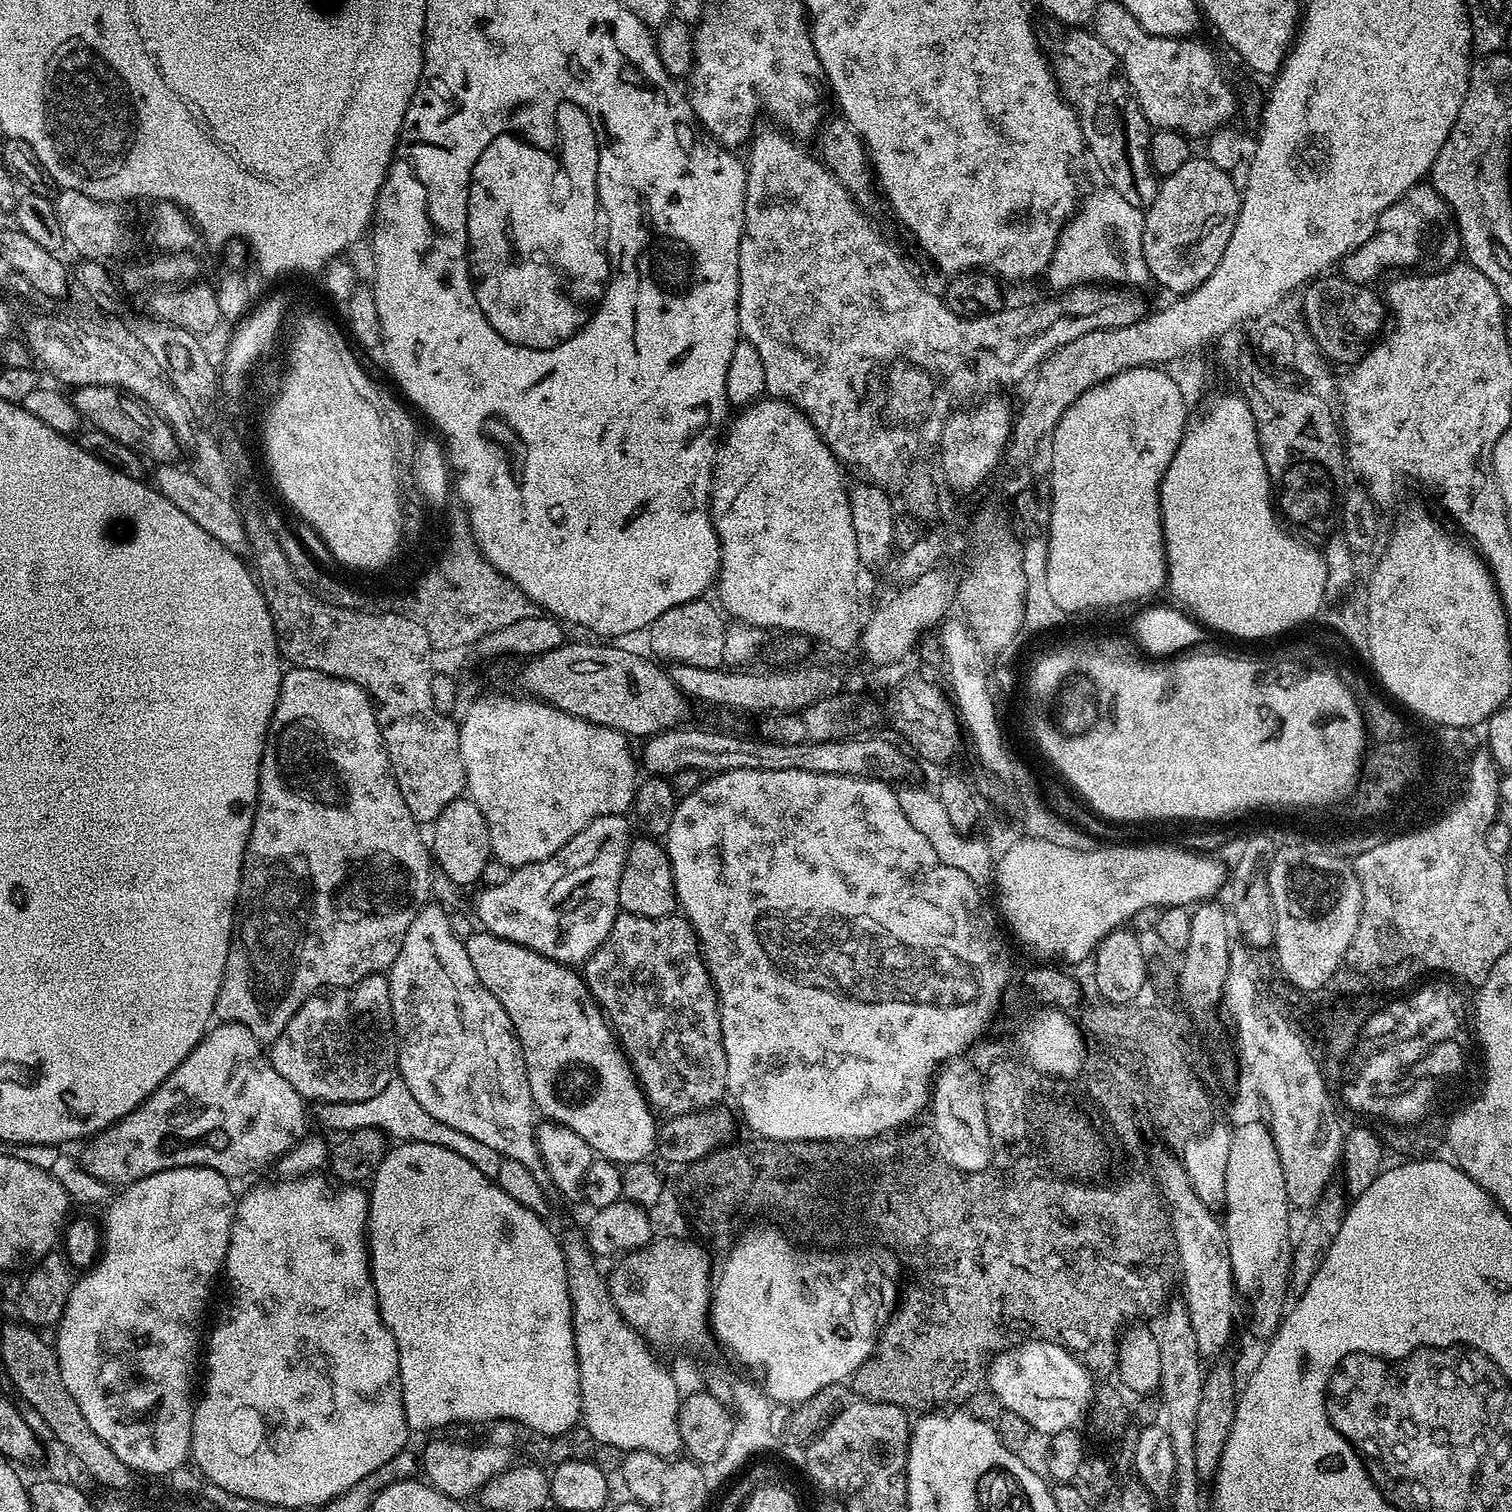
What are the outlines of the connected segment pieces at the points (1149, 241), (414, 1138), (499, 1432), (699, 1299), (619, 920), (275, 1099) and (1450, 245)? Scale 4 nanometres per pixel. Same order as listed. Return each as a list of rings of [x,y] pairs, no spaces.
[[[1193,158],[1180,167],[1175,174],[1160,180],[1160,189],[1154,202],[1144,213],[1145,228],[1142,230],[1142,250],[1145,254],[1146,266],[1153,281],[1162,287],[1169,288],[1172,294],[1187,294],[1193,292],[1218,266],[1222,254],[1226,250],[1226,242],[1234,234],[1236,219],[1240,213],[1242,192],[1231,180],[1227,171],[1219,169],[1207,158]]]
[[[399,1078],[386,1082],[386,1086],[374,1098],[366,1098],[366,1102],[316,1102],[311,1105],[311,1115],[324,1128],[332,1132],[347,1134],[357,1132],[363,1128],[376,1128],[383,1132],[385,1137],[396,1142],[406,1144],[429,1144],[430,1146],[442,1146],[453,1150],[454,1154],[465,1158],[482,1174],[492,1179],[499,1177],[499,1172],[504,1166],[503,1157],[499,1156],[496,1150],[490,1146],[465,1134],[462,1130],[455,1130],[452,1126],[446,1126],[446,1122],[438,1122],[427,1110],[422,1110],[420,1103],[410,1094],[410,1086]]]
[[[496,1422],[487,1429],[488,1437],[481,1444],[447,1444],[444,1440],[432,1440],[422,1452],[422,1472],[427,1483],[442,1494],[461,1502],[467,1496],[475,1497],[481,1488],[513,1463],[512,1447],[516,1444],[517,1425],[511,1422]]]
[[[675,1238],[671,1243],[659,1244],[651,1251],[641,1252],[625,1260],[612,1280],[612,1291],[615,1292],[616,1308],[622,1308],[625,1316],[632,1320],[636,1327],[643,1328],[652,1339],[661,1343],[695,1343],[700,1342],[704,1333],[705,1301],[711,1297],[714,1287],[714,1264],[708,1252],[700,1244],[691,1244],[686,1238]]]
[[[629,912],[617,913],[614,926],[610,934],[603,940],[602,946],[584,961],[582,975],[588,983],[588,992],[596,999],[609,1024],[612,1025],[620,1047],[624,1049],[624,1055],[632,1063],[632,1073],[636,1075],[636,1081],[640,1084],[640,1090],[648,1103],[657,1113],[665,1117],[688,1115],[691,1112],[702,1112],[721,1103],[725,1099],[728,1083],[726,1082],[726,1050],[722,1046],[722,1026],[720,1025],[720,1002],[716,998],[716,987],[708,973],[708,967],[704,965],[703,956],[700,953],[700,944],[696,932],[690,926],[687,919],[680,914],[669,914],[658,919],[650,919],[645,916],[632,915]]]
[[[220,1022],[209,1027],[198,1046],[186,1054],[178,1070],[174,1070],[150,1098],[83,1145],[84,1167],[110,1186],[127,1186],[171,1168],[209,1168],[235,1178],[248,1176],[267,1164],[268,1167],[275,1165],[280,1156],[309,1135],[310,1112],[304,1097],[274,1070],[269,1053],[260,1048],[263,1048],[261,1041],[256,1040],[246,1026]]]
[[[1421,182],[1410,189],[1398,202],[1394,202],[1381,214],[1376,221],[1376,231],[1370,239],[1364,241],[1353,252],[1349,252],[1342,261],[1343,275],[1357,284],[1367,285],[1368,280],[1376,280],[1387,268],[1392,270],[1439,270],[1457,263],[1461,255],[1460,229],[1456,227],[1456,220],[1452,216],[1448,203],[1442,199],[1431,186],[1431,183]]]

